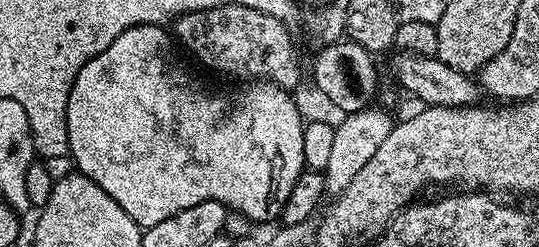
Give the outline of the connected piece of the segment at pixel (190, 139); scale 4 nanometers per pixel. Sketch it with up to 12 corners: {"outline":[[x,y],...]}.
{"outline":[[135,25],[78,71],[70,161],[134,223],[279,218],[305,122]]}

